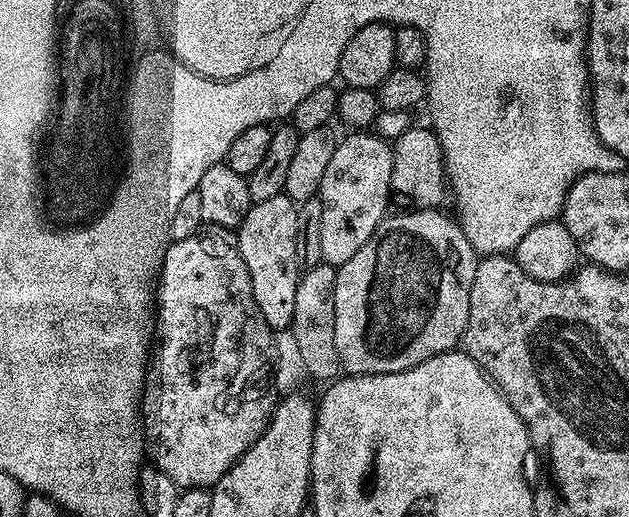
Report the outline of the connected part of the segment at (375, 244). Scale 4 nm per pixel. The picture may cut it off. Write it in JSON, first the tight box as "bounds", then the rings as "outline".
{"bounds":[335,207,479,374],"outline":[[[434,207],[386,216],[371,239],[347,263],[336,266],[335,351],[339,351],[346,374],[402,373],[462,344],[479,254],[463,235],[460,224],[441,211]]]}

